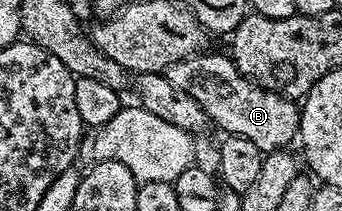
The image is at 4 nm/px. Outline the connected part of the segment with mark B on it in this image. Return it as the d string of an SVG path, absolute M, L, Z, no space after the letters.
M202 51L195 57L188 57L179 63L171 63L171 67L167 67L164 71L165 77L171 79L175 87L187 91L187 95L191 95L191 99L195 99L199 107L207 111L210 122L214 126L218 125L219 128L226 129L224 131L226 134L251 139L251 143L259 147L262 155L273 153L277 149L285 149L288 141L298 136L301 127L301 111L298 102L288 97L280 97L278 93L272 93L269 89L262 89L260 85L244 77L235 67L232 56L225 54L224 57L221 53L209 52Z

